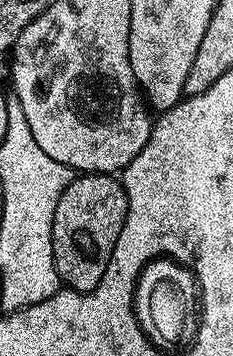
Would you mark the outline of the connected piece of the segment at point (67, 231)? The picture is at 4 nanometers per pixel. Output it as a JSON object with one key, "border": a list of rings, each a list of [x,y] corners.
{"border":[[[83,173],[72,178],[71,184],[57,201],[57,213],[53,213],[53,261],[60,280],[70,290],[84,292],[97,289],[101,277],[105,277],[109,257],[113,257],[113,245],[117,245],[117,237],[121,233],[121,225],[125,225],[126,216],[127,194],[114,174]]]}

